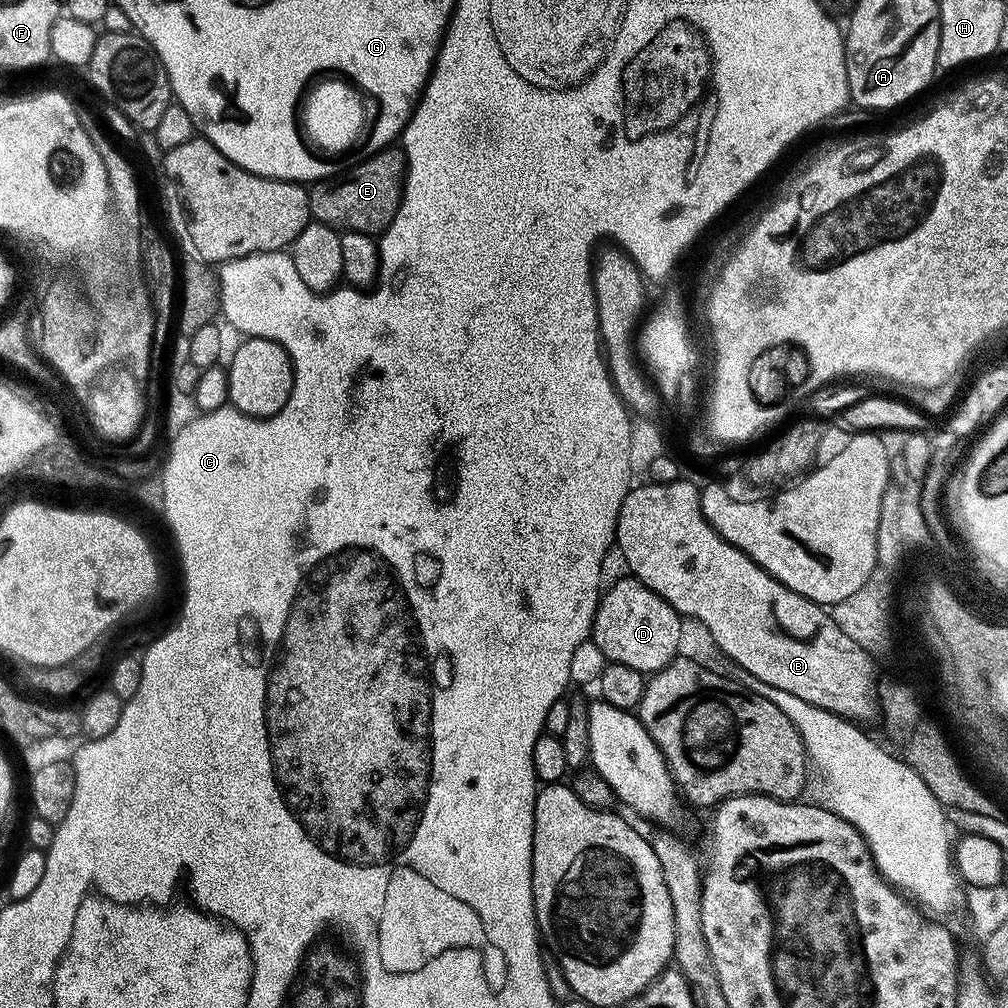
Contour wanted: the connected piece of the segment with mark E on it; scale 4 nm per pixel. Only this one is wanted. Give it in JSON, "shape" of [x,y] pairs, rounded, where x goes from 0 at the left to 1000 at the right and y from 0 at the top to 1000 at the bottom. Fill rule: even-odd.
{"shape":[[[386,145],[369,155],[362,155],[356,163],[350,163],[336,175],[314,179],[306,187],[309,217],[336,231],[358,230],[370,236],[376,235],[377,231],[385,227],[397,206],[401,173],[404,170],[405,158],[396,146]]]}

